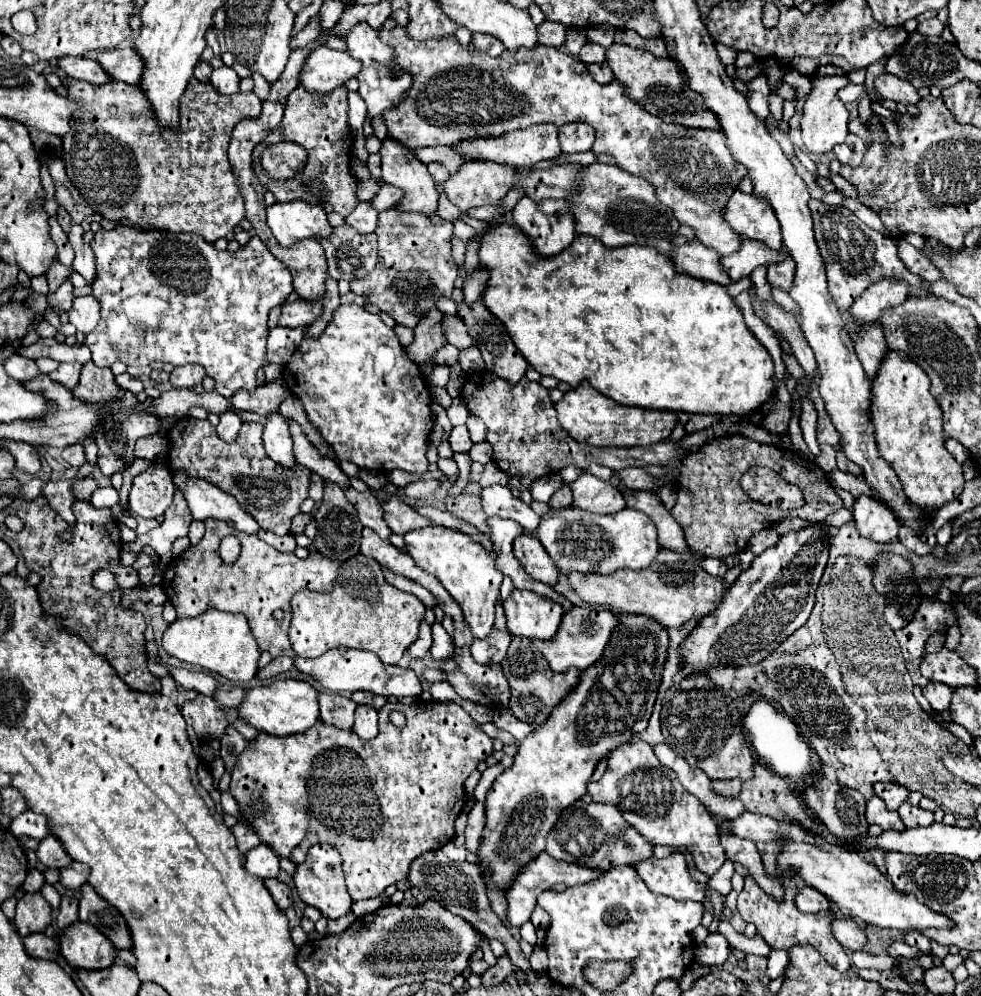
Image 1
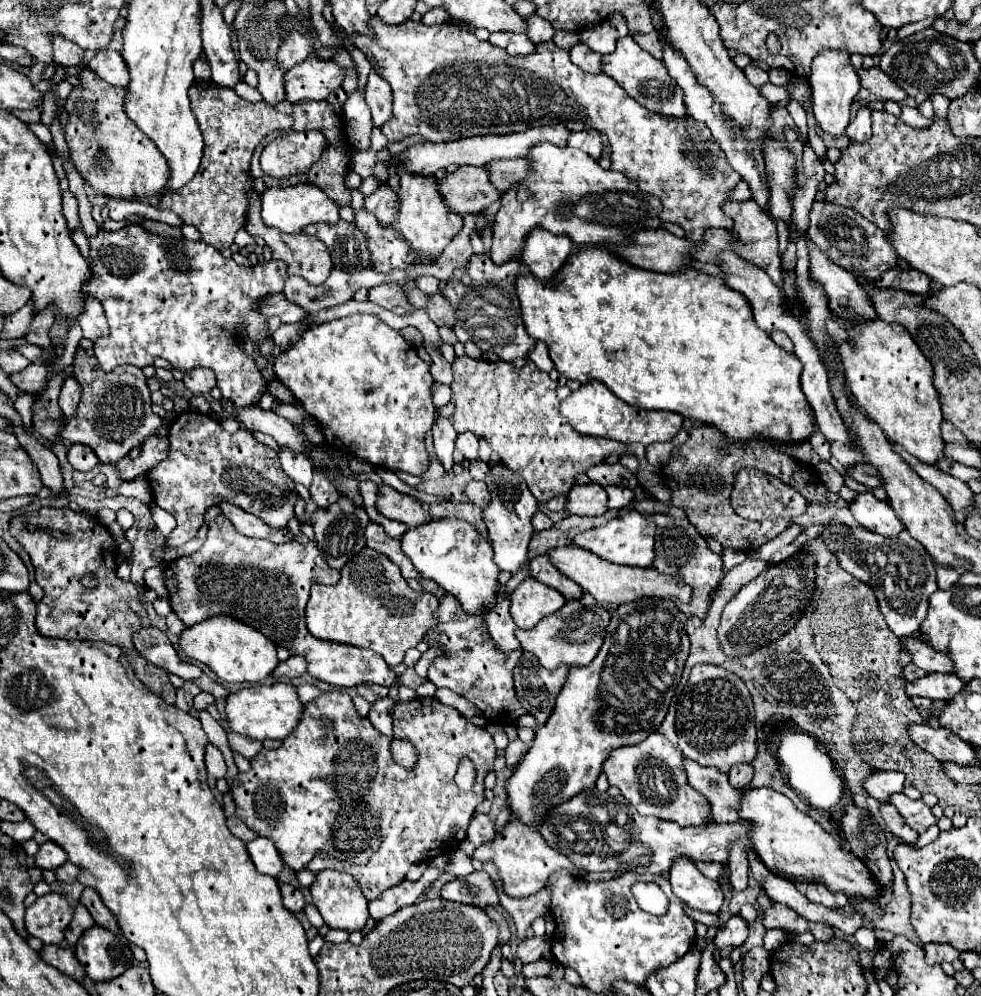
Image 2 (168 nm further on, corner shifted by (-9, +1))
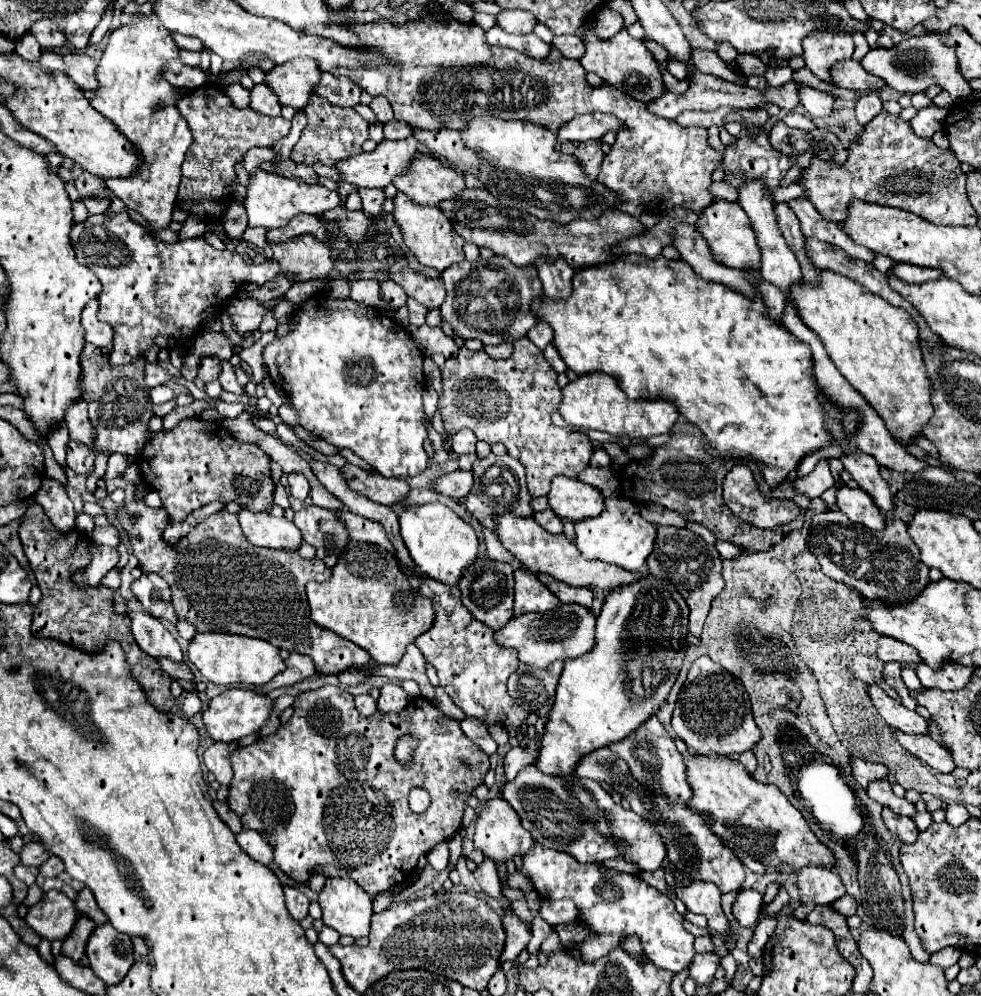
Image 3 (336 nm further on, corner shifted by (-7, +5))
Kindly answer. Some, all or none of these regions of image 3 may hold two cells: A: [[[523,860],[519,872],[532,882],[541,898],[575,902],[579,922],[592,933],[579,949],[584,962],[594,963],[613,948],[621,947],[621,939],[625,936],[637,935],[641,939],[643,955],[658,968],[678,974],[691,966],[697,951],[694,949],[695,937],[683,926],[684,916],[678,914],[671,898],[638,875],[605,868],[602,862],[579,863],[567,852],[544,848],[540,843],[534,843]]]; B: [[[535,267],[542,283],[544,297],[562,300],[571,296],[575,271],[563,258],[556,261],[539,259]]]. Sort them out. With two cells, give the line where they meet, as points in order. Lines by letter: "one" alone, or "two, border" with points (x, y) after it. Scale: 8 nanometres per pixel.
A: one
B: one

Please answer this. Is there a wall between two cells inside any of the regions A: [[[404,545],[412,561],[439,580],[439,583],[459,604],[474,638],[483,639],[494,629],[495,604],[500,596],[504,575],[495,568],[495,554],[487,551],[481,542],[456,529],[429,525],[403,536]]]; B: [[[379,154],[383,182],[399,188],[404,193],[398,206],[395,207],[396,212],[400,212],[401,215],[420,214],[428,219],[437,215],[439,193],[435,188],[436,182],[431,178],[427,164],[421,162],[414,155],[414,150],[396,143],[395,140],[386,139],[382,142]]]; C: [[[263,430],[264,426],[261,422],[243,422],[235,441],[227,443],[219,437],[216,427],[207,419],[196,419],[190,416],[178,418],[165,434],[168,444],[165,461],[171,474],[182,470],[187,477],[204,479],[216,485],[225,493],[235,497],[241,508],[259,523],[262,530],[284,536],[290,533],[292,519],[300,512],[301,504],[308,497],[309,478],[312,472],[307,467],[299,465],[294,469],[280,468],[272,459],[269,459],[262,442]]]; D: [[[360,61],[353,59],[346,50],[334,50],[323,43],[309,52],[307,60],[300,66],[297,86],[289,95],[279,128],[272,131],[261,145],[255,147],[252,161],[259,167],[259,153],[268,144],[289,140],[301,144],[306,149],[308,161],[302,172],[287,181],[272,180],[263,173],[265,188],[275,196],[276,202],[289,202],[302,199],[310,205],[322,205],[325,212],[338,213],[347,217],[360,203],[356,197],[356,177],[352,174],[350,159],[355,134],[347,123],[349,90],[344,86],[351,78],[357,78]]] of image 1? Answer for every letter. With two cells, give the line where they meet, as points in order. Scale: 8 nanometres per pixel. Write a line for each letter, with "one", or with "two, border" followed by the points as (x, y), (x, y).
A: one
B: one
C: one
D: two, border (297, 85), (305, 91), (316, 95), (325, 95), (336, 86), (343, 86)

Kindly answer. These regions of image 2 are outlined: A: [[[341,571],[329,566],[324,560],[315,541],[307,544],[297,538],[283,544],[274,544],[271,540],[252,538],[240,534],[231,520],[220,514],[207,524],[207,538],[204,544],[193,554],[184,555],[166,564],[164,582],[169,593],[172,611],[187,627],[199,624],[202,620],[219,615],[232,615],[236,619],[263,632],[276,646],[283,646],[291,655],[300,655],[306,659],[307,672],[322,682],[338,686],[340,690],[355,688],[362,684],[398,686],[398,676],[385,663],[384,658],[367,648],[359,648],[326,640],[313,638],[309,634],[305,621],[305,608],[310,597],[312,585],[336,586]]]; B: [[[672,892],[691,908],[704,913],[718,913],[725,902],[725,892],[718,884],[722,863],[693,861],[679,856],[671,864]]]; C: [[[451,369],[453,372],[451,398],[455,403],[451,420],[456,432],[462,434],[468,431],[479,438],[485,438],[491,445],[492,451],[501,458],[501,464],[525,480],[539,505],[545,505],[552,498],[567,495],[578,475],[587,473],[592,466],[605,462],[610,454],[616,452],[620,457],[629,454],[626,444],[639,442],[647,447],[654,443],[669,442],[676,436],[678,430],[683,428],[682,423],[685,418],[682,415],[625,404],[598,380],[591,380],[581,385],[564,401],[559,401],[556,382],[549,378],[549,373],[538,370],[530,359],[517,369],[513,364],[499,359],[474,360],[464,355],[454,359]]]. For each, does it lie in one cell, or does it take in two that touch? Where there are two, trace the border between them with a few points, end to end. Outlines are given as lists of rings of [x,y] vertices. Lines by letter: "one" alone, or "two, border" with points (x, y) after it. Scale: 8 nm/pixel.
A: one
B: two, border (696, 862), (695, 865), (704, 875), (716, 881)
C: two, border (561, 401), (558, 404), (560, 414), (578, 432), (588, 436), (615, 439), (625, 444)

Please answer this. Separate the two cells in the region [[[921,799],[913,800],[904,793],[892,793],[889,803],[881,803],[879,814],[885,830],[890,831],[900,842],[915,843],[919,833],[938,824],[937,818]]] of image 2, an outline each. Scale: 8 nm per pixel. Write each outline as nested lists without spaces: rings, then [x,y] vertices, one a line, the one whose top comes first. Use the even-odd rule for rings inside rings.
[[[892,793],[889,803],[896,807],[898,813],[904,818],[905,823],[916,832],[928,830],[932,825],[938,824],[937,818],[931,808],[921,799],[913,800],[904,793]]]
[[[881,803],[879,807],[879,814],[883,819],[883,826],[885,830],[890,831],[895,837],[900,839],[900,842],[906,844],[915,843],[918,840],[919,832],[914,831],[904,818],[898,813],[896,807],[890,803]]]

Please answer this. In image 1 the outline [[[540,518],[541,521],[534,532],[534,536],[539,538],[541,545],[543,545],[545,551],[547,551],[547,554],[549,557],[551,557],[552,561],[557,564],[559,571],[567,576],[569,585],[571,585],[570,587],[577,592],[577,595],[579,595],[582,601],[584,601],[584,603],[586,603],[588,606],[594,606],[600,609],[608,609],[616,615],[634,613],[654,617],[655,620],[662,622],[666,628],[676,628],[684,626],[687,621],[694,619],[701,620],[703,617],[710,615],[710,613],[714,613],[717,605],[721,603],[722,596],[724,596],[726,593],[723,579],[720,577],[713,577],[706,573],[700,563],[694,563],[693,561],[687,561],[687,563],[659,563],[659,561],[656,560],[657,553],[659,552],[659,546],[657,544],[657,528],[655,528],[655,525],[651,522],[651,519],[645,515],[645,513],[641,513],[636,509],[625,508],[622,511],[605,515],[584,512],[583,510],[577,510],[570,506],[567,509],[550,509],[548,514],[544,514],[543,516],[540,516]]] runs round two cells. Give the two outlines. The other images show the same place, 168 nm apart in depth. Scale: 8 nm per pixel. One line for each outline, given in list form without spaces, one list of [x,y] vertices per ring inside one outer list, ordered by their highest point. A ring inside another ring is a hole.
[[[570,506],[567,509],[550,509],[540,518],[534,536],[539,538],[549,557],[566,576],[570,570],[607,575],[621,568],[645,569],[652,565],[659,552],[657,528],[645,513],[636,509],[625,508],[605,515]]]
[[[653,560],[645,569],[616,569],[607,575],[570,570],[569,585],[588,606],[608,609],[618,614],[642,614],[654,617],[666,628],[684,626],[687,621],[701,620],[714,613],[726,593],[723,579],[704,571],[700,563],[659,563]]]

